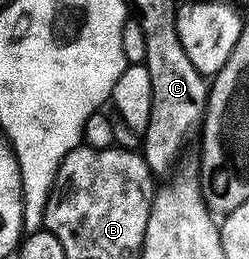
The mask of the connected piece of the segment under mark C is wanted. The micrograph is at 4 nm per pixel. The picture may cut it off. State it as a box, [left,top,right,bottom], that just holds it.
[142,23,210,175]

